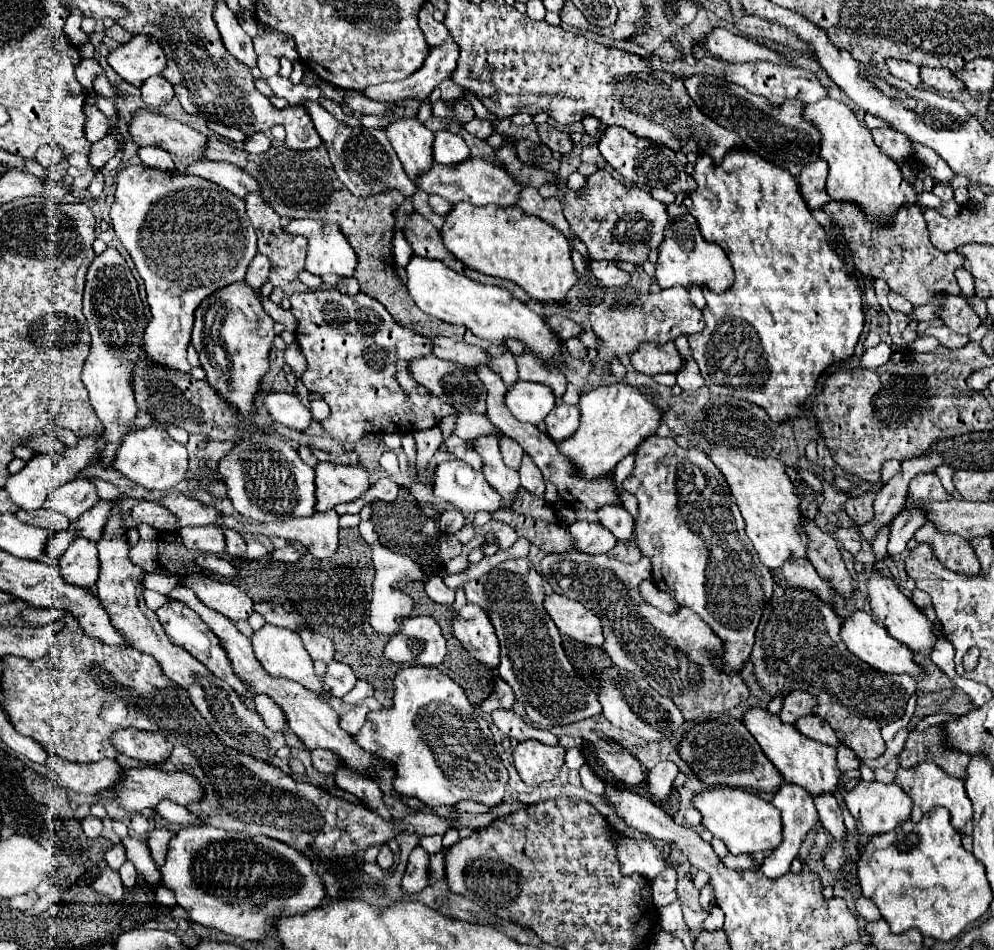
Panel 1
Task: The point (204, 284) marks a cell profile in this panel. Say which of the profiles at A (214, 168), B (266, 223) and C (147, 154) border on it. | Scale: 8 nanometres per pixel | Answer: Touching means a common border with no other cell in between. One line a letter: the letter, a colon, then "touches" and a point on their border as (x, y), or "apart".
A: touches (215, 183)
B: touches (251, 224)
C: touches (156, 168)

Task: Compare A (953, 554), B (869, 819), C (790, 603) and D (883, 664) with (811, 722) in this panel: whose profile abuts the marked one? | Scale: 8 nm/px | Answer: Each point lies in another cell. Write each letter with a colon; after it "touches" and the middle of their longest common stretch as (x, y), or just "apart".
A: apart
B: apart
C: touches (829, 724)
D: apart

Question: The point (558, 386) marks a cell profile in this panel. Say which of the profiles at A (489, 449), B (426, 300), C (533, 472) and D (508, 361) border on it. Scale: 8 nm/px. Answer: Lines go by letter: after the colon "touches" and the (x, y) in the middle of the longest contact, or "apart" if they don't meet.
A: apart
B: touches (540, 359)
C: apart
D: touches (517, 367)

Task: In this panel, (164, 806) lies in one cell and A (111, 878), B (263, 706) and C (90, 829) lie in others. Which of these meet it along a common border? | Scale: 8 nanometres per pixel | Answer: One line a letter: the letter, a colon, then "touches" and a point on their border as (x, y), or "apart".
A: apart
B: apart
C: apart

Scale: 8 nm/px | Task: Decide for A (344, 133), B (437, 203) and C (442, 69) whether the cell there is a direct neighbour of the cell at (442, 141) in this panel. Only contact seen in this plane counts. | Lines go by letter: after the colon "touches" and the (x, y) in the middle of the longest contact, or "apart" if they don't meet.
A: apart
B: apart
C: apart

